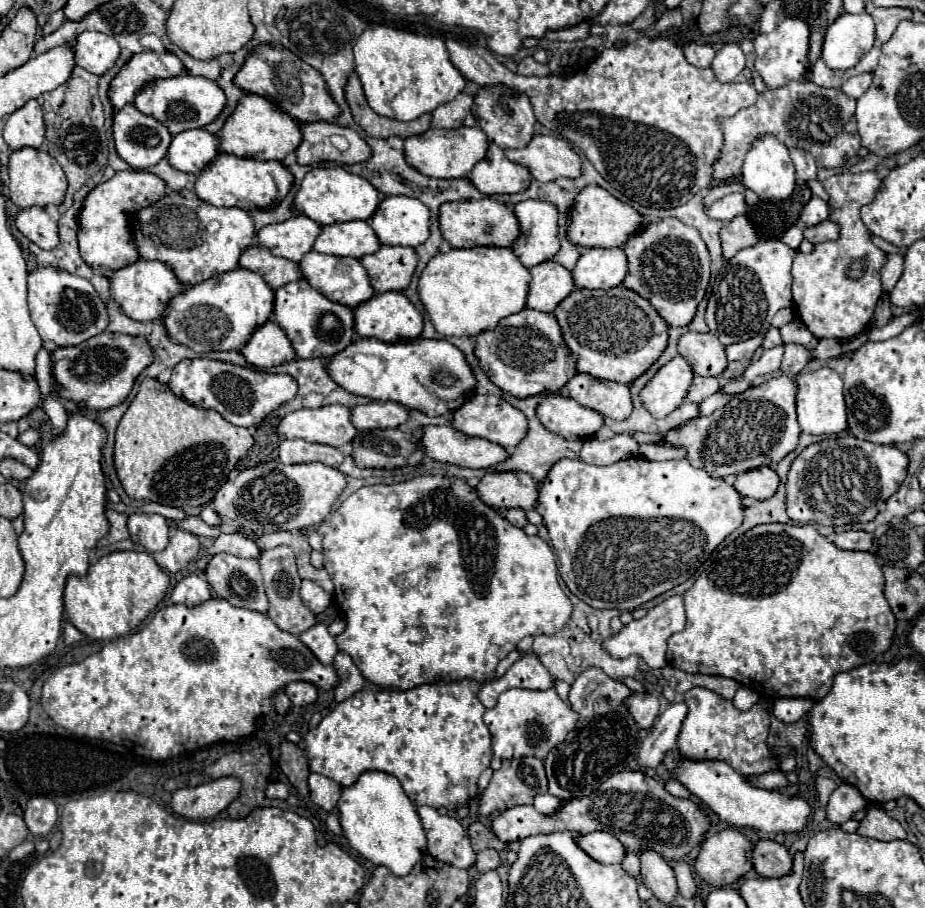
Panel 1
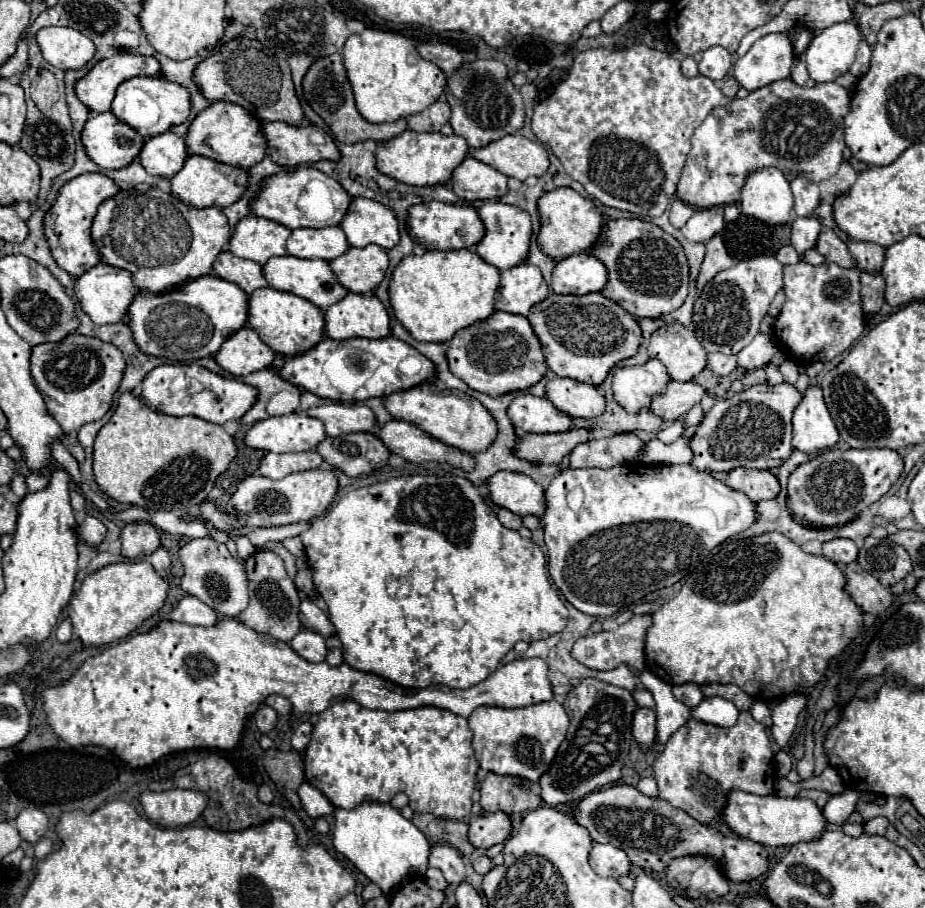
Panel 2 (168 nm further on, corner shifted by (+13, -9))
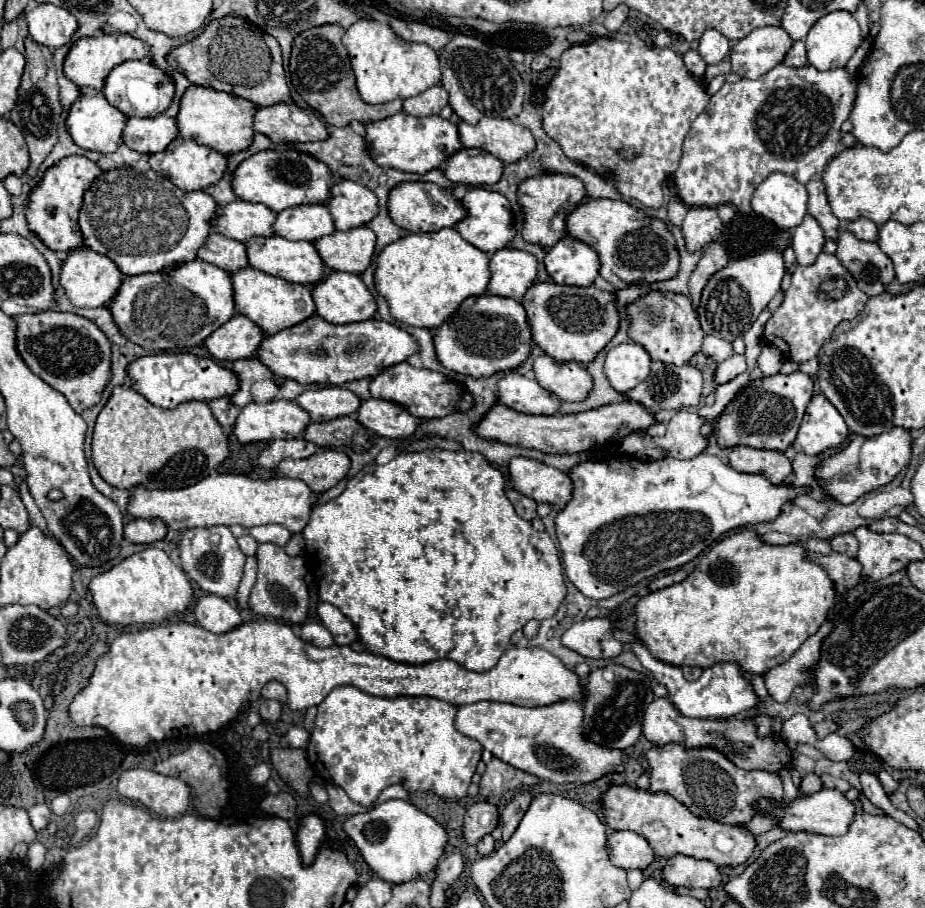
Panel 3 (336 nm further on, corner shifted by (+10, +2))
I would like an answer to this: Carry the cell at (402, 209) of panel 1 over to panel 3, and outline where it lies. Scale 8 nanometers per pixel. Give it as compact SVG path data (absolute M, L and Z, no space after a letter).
M339 180L333 184L331 198L325 202L325 206L329 208L337 230L365 226L379 212L377 196L353 180Z

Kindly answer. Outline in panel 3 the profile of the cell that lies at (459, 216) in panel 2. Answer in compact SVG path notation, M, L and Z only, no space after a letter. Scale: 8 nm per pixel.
M401 182L401 184L397 184L397 188L393 188L389 192L387 210L389 210L391 220L407 232L437 232L441 228L457 224L459 220L463 220L467 216L463 204L453 194L447 194L443 188L429 184L429 182Z

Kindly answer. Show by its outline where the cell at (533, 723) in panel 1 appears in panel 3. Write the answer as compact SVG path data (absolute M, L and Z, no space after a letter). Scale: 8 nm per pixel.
M575 700L555 702L555 704L539 706L539 708L525 708L525 706L503 704L503 702L475 702L475 704L467 704L467 706L465 706L465 704L463 704L463 706L457 706L457 714L455 714L455 728L457 728L461 734L465 734L465 736L469 736L469 738L473 738L473 740L477 740L477 742L481 742L483 748L487 748L487 750L489 750L493 756L497 756L499 760L503 760L503 762L507 762L507 764L519 768L519 770L525 770L525 772L537 776L539 780L547 780L547 782L551 782L551 784L591 784L591 782L595 782L595 780L599 780L599 778L603 778L603 776L607 776L607 774L625 772L625 758L629 756L629 752L627 752L627 750L617 752L617 748L601 748L599 744L589 742L589 740L585 738L585 728L581 728L581 724L583 724L583 706L581 706L579 702L575 702Z

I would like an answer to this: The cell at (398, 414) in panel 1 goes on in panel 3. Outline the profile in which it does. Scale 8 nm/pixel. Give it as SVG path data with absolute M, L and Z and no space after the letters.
M339 386L307 390L295 400L311 416L313 422L329 422L339 416L349 416L361 406L361 398Z

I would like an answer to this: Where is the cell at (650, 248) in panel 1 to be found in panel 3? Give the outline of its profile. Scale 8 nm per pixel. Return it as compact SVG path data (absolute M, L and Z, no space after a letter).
M585 200L565 218L565 230L599 254L599 274L615 288L625 288L633 282L651 284L667 280L675 276L679 268L675 240L667 226L657 218L645 216L641 210L629 206L625 200Z

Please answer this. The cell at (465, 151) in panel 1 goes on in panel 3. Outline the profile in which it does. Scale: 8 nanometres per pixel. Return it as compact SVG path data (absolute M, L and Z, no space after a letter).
M397 112L389 118L365 124L365 142L369 154L379 166L415 174L427 174L429 170L443 166L443 162L453 156L453 152L463 148L457 126L451 120L443 120L441 116L417 118L405 112Z

